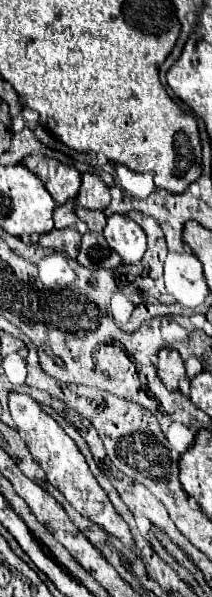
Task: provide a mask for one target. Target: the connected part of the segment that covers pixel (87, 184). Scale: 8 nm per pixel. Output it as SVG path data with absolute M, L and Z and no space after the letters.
M88 172L82 174L82 186L74 204L88 210L104 210L110 204L110 192L100 176Z

